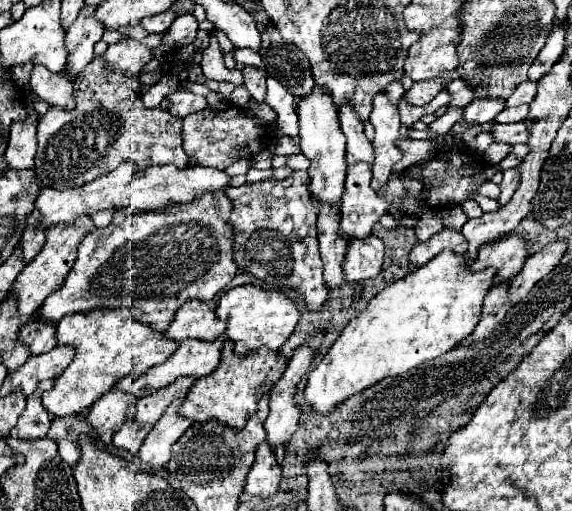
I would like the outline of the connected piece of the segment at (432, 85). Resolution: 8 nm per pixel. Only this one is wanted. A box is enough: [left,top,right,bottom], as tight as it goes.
[404,79,442,105]

